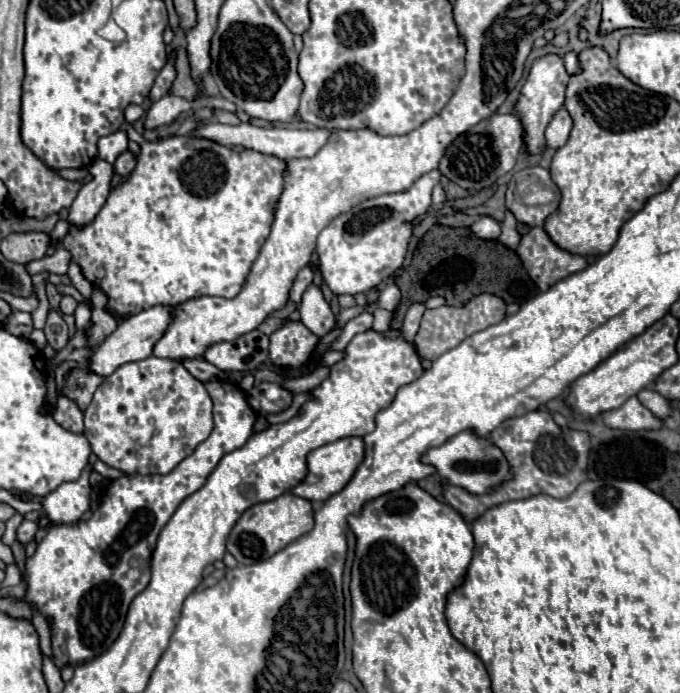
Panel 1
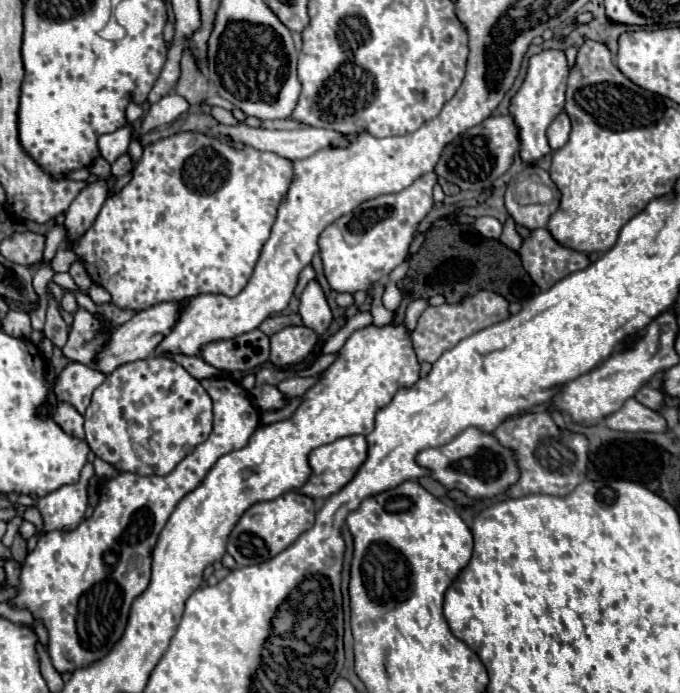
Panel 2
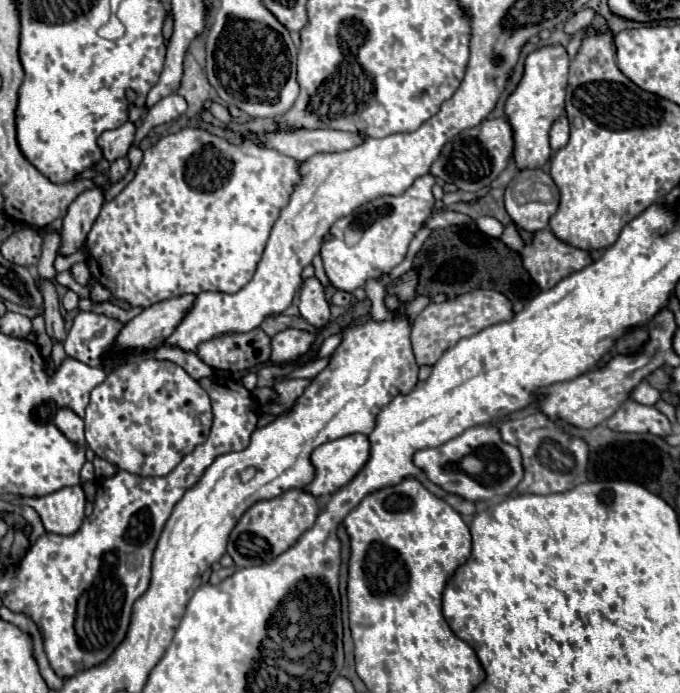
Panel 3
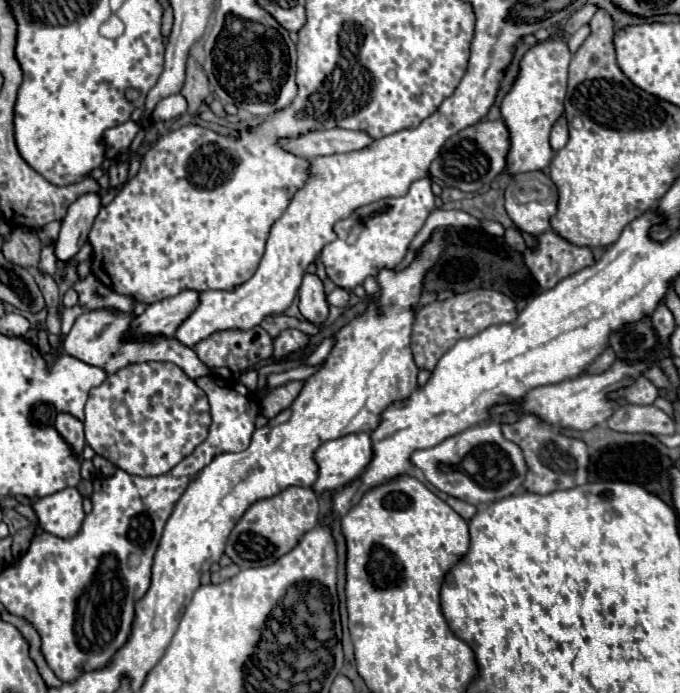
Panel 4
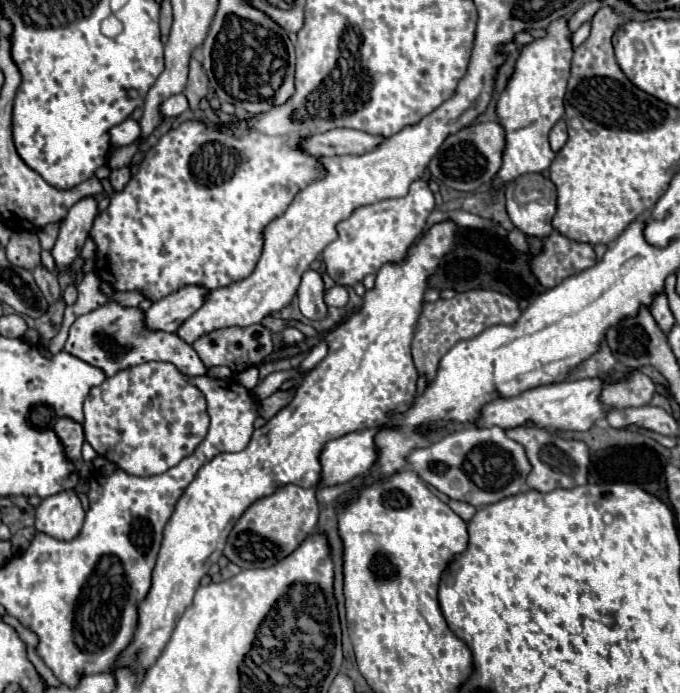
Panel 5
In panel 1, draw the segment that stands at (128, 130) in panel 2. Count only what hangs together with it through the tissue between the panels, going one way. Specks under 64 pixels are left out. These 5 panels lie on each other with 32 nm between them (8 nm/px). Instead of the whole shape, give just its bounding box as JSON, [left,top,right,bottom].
[98,132,128,164]

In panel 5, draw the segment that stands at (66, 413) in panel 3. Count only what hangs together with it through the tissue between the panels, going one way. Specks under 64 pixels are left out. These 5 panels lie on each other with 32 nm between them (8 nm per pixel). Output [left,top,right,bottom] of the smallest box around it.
[54,418,84,462]

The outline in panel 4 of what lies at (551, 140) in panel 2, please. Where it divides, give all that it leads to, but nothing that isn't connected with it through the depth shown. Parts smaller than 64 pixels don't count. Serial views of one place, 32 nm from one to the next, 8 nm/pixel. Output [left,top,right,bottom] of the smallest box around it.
[550,116,568,152]

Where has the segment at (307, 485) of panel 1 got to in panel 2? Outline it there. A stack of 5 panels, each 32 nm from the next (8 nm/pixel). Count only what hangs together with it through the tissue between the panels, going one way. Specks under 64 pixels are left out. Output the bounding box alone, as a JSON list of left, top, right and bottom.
[296,436,368,500]

